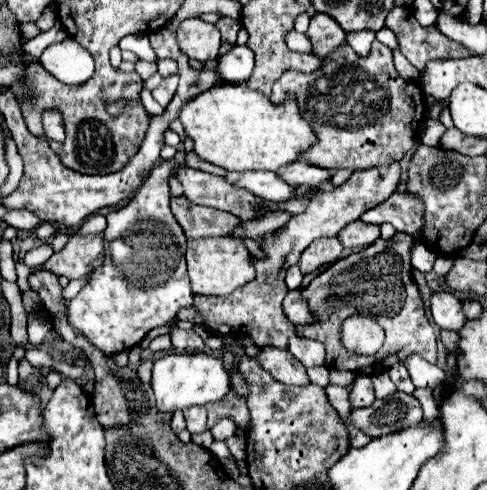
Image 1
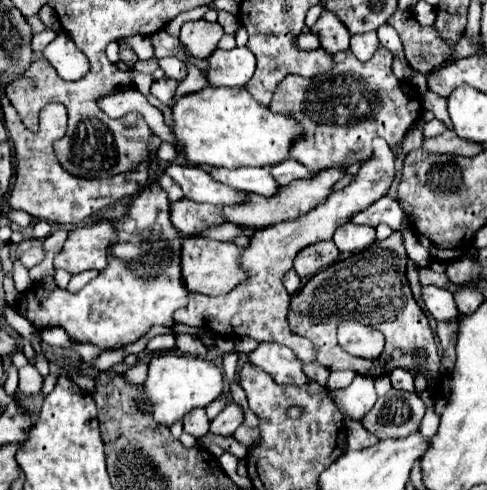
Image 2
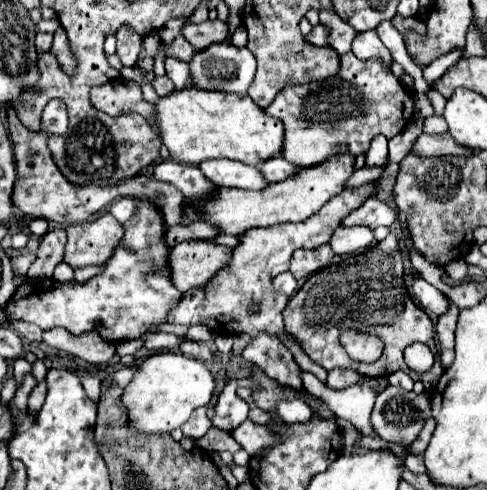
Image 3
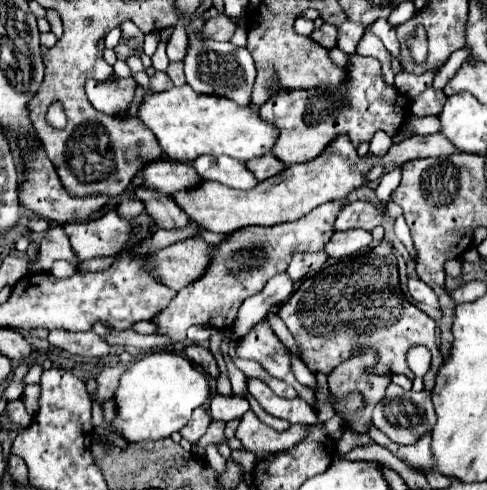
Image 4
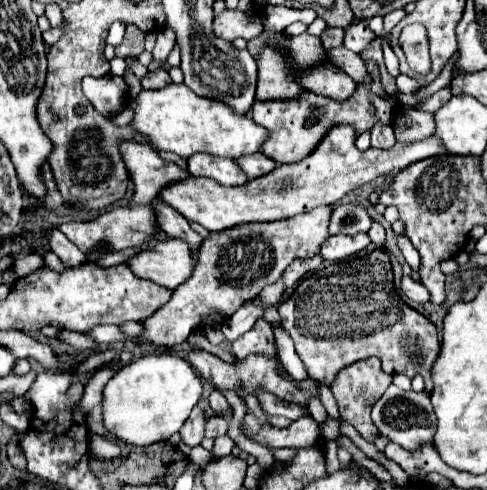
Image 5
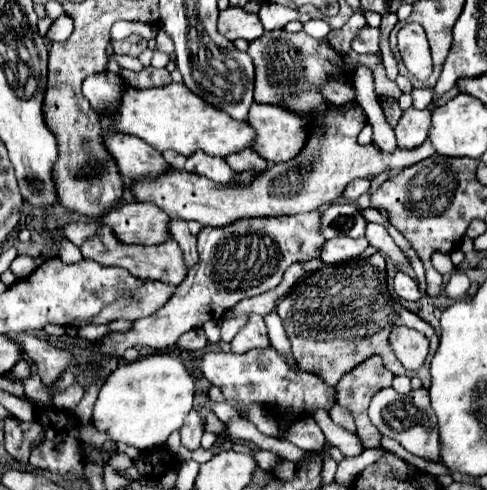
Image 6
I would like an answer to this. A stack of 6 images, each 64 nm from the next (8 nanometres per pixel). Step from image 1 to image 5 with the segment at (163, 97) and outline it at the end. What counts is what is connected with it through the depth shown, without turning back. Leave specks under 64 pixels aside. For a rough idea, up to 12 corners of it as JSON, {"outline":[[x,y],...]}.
{"outline":[[164,68],[148,72],[140,82],[144,90],[168,86],[170,74]]}

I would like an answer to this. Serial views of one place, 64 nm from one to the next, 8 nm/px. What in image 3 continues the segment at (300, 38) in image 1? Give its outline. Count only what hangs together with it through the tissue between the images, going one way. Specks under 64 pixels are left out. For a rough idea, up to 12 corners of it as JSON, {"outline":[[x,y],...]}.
{"outline":[[314,26],[306,40],[316,46],[328,46],[328,28]]}

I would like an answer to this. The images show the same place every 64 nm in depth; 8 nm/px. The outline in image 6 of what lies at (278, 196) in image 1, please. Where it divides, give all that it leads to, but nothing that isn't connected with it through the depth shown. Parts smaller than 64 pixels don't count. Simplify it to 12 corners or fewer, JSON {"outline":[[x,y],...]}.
{"outline":[[200,150],[188,156],[186,170],[218,184],[230,184],[234,172],[222,158]]}

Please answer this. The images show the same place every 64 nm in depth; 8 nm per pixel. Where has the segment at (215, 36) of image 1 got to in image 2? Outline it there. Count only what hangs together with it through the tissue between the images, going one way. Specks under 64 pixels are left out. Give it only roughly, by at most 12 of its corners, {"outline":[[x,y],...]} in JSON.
{"outline":[[186,22],[180,42],[204,60],[224,36],[218,22]]}

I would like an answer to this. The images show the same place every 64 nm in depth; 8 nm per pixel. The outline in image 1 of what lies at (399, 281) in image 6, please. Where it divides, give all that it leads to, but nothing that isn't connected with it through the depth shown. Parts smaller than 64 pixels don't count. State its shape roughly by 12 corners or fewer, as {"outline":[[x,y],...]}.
{"outline":[[434,290],[434,322],[458,332],[466,322],[460,298]]}

